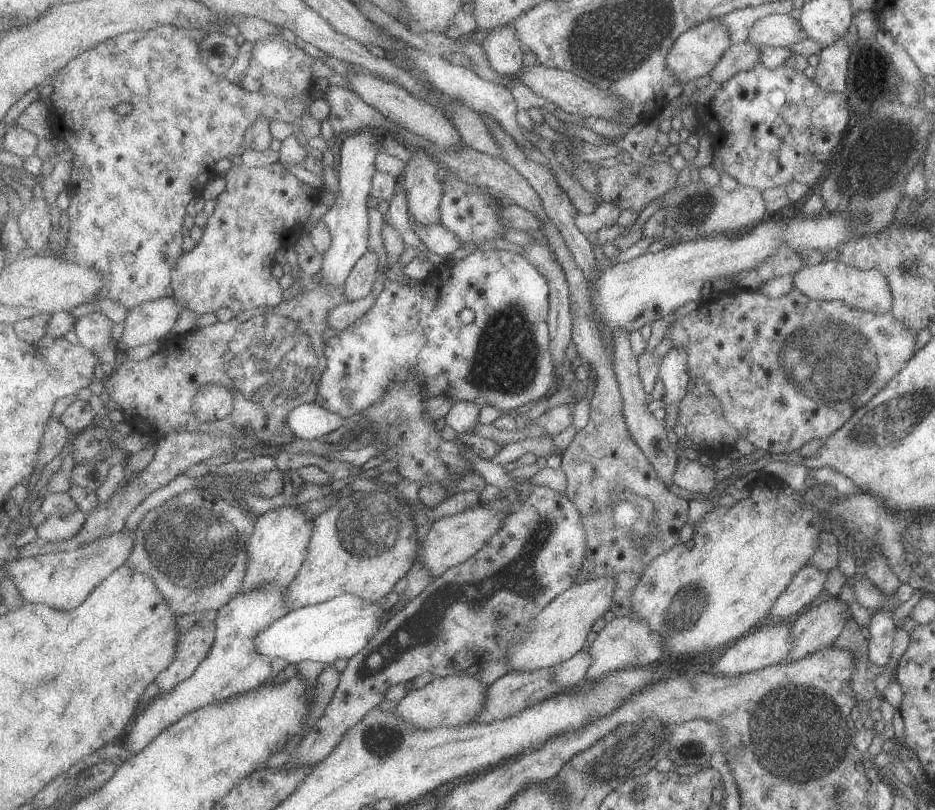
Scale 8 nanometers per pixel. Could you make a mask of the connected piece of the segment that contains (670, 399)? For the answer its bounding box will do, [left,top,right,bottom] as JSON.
[658,348,691,428]

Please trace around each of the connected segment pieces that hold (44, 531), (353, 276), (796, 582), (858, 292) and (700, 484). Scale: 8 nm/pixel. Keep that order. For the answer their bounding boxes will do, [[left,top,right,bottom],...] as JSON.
[[37,510,88,542],[345,250,379,302],[765,565,827,622],[792,260,892,314],[671,454,715,494]]

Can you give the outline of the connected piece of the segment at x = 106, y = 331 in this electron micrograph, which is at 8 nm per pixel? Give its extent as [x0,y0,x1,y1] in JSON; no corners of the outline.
[75,312,115,350]

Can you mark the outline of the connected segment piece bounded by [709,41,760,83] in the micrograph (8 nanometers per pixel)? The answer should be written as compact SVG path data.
M749 41L730 44L709 72L710 80L720 83L737 72L751 70L759 62L759 49L758 45L753 45Z

